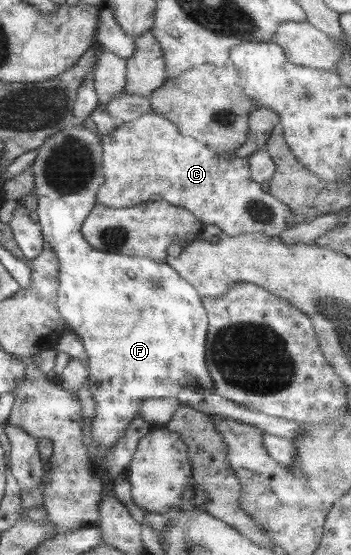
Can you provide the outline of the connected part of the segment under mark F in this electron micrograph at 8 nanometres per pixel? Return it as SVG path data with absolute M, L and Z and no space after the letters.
M76 125L49 137L38 149L37 158L31 165L34 175L32 191L37 200L37 223L41 226L45 242L53 248L59 264L58 310L72 332L79 336L86 352L86 388L94 397L96 406L96 417L90 425L93 439L99 448L97 454L94 454L94 462L100 468L105 488L110 490L115 484L107 474L105 458L117 440L121 439L130 422L139 416L142 400L176 397L184 388L215 392L206 370L209 320L203 297L168 263L143 256L102 253L88 244L82 236L81 226L96 206L98 189L105 179L100 138L88 128Z

